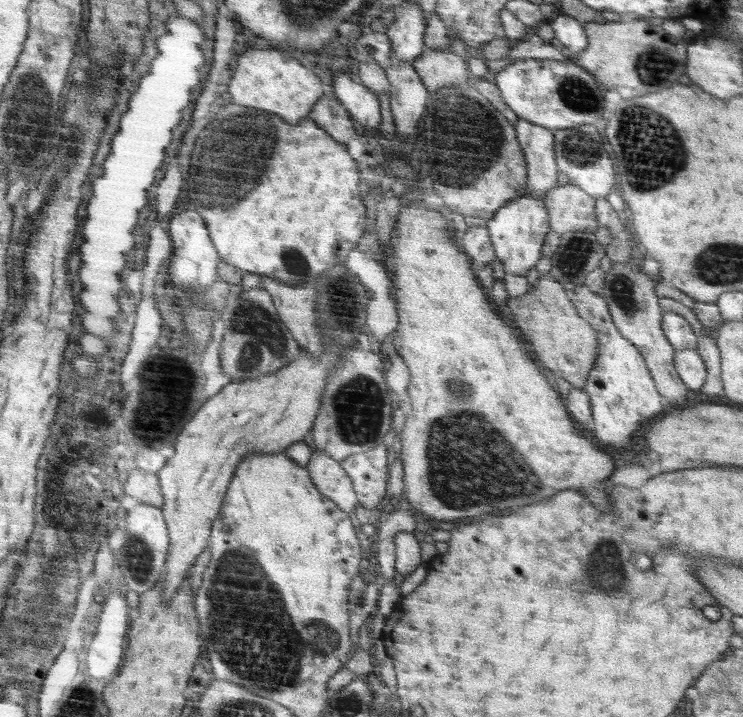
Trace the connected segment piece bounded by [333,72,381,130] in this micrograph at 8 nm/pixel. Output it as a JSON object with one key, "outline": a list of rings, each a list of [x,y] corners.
{"outline":[[[335,72],[333,79],[335,96],[348,109],[353,120],[370,130],[377,128],[381,123],[378,96],[346,72]]]}

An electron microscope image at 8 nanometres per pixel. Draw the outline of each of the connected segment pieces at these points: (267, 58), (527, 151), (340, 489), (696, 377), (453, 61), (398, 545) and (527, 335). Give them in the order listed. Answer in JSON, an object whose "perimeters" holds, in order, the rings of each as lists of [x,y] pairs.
{"perimeters":[[[[246,50],[238,58],[237,68],[231,76],[228,94],[234,104],[252,106],[274,112],[292,125],[298,124],[312,110],[323,95],[322,83],[310,69],[278,50]]],[[[519,118],[515,124],[520,144],[527,159],[528,192],[535,198],[544,198],[548,191],[556,187],[556,161],[554,154],[554,134],[543,125]]],[[[316,449],[306,467],[319,491],[335,501],[340,509],[353,514],[359,504],[358,496],[350,475],[344,472],[341,463],[323,450]]],[[[685,348],[684,350],[675,349],[675,369],[682,378],[683,384],[689,390],[699,391],[705,384],[707,370],[704,360],[696,350]]],[[[425,50],[411,65],[429,93],[470,81],[467,60],[449,50]]],[[[399,532],[394,538],[395,570],[404,577],[423,562],[421,559],[421,538],[417,533]]],[[[549,273],[540,277],[534,289],[520,297],[509,297],[507,312],[513,323],[523,332],[524,340],[534,348],[536,360],[548,368],[551,377],[564,379],[576,389],[584,389],[587,377],[595,367],[599,341],[595,329],[588,324],[564,294],[564,288]]]]}

